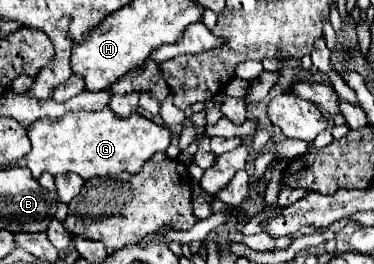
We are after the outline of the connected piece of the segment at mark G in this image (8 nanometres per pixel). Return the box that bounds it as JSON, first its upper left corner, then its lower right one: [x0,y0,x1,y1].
[17,109,171,179]

